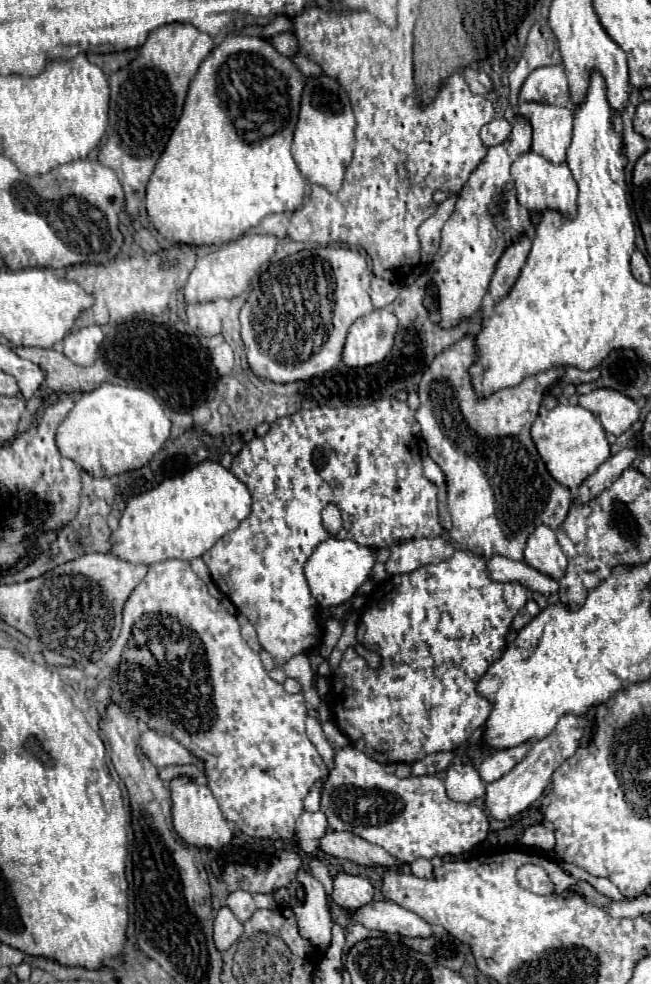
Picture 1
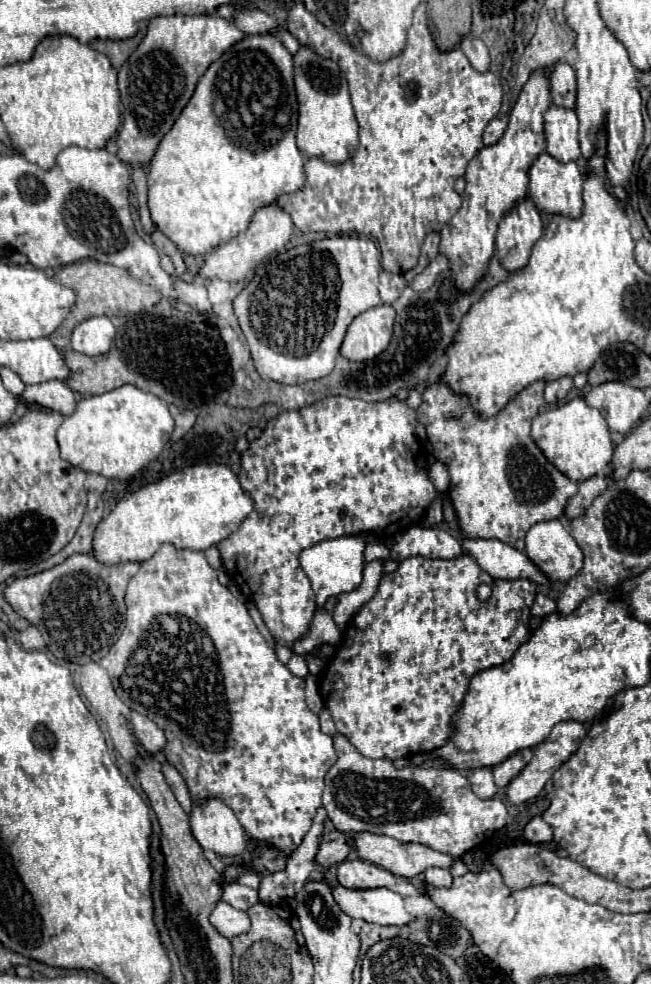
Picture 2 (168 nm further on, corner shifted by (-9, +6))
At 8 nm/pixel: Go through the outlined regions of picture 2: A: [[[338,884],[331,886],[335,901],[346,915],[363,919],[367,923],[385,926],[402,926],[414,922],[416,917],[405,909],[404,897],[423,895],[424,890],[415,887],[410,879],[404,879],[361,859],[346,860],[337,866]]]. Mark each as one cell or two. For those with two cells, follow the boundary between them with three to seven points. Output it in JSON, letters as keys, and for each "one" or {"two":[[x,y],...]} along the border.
{"A":{"two":[[338,884],[355,889],[384,886],[403,897]]}}

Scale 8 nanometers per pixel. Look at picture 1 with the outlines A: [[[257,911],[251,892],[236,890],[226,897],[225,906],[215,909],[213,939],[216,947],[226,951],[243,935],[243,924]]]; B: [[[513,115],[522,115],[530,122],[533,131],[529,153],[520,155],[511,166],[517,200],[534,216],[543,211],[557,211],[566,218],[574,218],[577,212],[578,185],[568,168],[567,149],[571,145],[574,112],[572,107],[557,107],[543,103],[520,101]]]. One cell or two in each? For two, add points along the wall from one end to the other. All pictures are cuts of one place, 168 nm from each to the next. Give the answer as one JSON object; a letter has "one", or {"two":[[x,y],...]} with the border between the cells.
{"A":{"two":[[224,906],[234,915],[243,923]]},"B":{"two":[[531,150],[541,154],[555,164],[565,162]]}}

